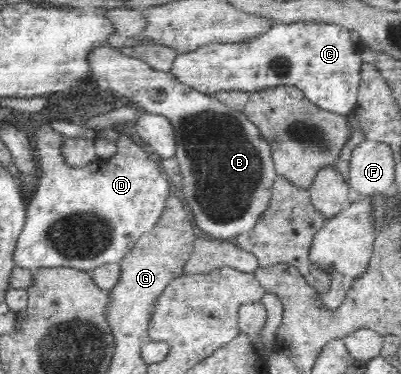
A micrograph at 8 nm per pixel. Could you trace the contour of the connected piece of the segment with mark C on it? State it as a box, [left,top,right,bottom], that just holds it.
[170,23,361,116]

